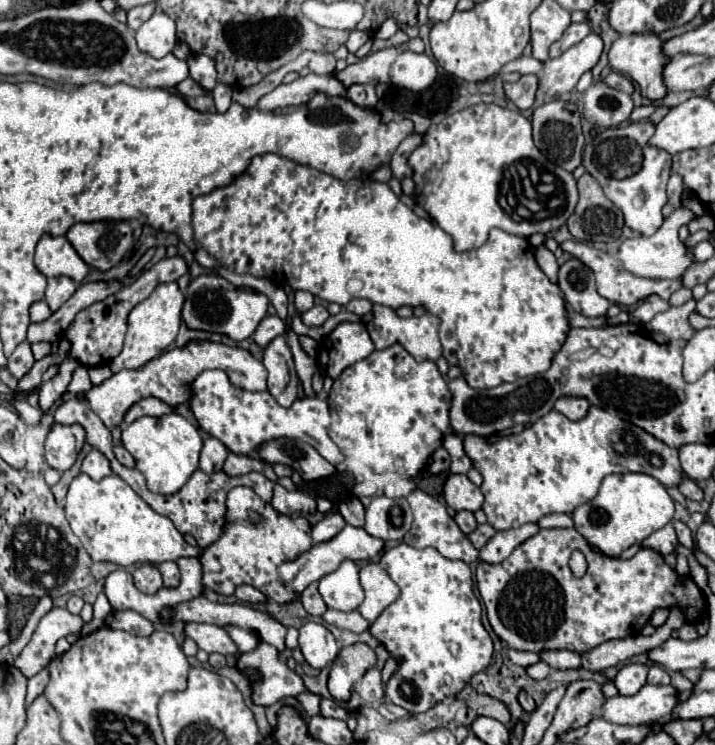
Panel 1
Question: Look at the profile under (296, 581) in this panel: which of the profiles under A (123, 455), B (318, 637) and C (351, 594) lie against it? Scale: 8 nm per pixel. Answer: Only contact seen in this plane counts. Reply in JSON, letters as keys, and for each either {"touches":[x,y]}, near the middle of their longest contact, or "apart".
{"A":"apart","B":"apart","C":{"touches":[338,566]}}

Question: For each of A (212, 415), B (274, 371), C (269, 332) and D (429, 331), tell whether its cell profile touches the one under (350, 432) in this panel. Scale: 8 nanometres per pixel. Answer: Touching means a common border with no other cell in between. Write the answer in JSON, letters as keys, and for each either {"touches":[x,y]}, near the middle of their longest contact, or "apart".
{"A":{"touches":[329,426]},"B":"apart","C":"apart","D":{"touches":[406,352]}}

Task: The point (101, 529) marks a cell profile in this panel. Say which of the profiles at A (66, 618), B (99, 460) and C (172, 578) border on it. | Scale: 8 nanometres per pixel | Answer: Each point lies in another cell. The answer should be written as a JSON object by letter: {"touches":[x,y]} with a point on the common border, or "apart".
{"A":"apart","B":{"touches":[93,478]},"C":{"touches":[166,560]}}

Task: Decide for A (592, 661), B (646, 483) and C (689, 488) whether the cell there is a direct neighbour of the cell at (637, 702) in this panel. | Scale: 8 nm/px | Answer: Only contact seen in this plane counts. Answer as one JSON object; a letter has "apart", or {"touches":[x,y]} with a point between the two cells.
{"A":"apart","B":"apart","C":"apart"}

